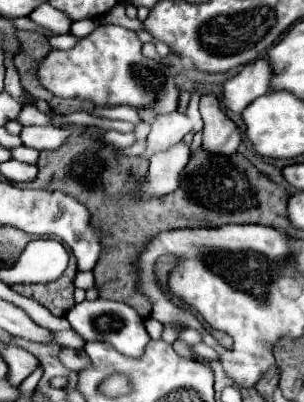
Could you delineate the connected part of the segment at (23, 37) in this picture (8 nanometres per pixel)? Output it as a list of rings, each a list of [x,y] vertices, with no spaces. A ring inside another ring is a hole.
[[[18,31],[18,39],[22,43],[22,53],[16,55],[18,71],[20,71],[22,79],[34,79],[34,75],[38,73],[40,61],[52,51],[52,45],[48,43],[48,39],[44,35],[30,33],[30,31]]]

